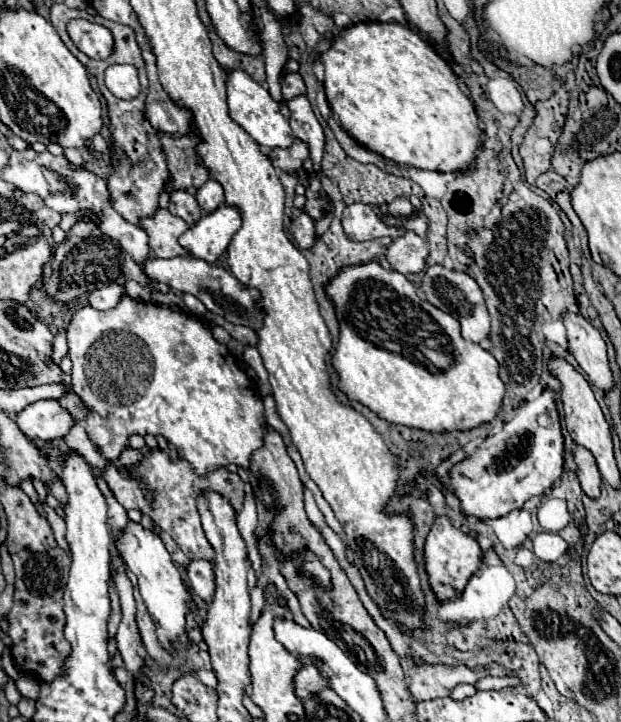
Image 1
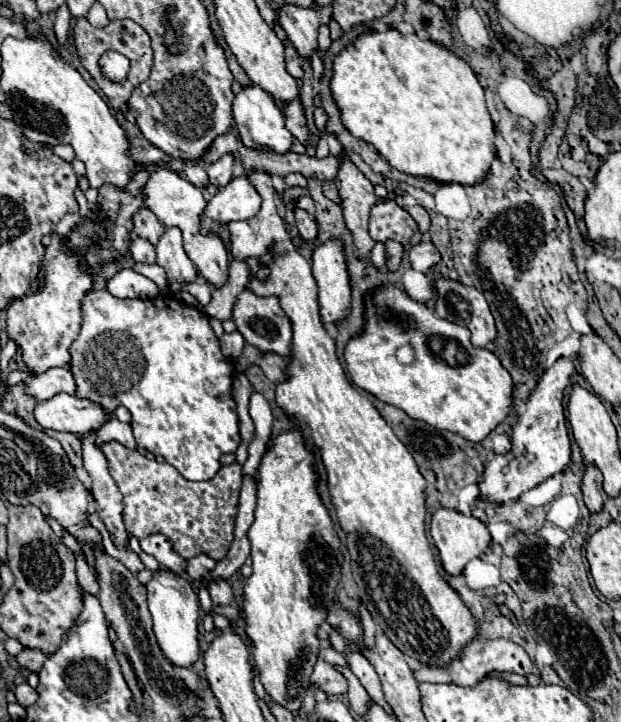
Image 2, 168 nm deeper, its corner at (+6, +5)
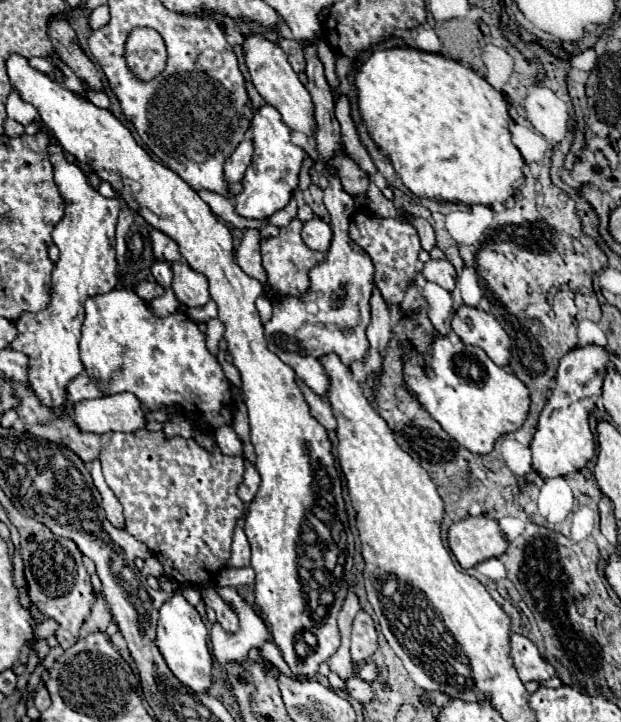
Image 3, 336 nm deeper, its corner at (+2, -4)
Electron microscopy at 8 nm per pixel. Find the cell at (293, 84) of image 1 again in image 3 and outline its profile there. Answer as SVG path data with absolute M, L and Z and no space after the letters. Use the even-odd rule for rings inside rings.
M282 38L282 40L280 40L280 48L286 52L288 62L292 64L294 72L304 72L304 68L306 68L306 60L304 60L304 50L302 50L302 44L300 44L298 40Z

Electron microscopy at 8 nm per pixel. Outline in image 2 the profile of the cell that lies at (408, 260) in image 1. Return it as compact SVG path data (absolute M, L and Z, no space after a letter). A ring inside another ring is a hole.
M422 241L422 243L414 245L414 247L410 247L408 259L410 259L412 269L424 273L424 271L428 271L430 267L434 267L440 261L440 253L432 243L424 243Z

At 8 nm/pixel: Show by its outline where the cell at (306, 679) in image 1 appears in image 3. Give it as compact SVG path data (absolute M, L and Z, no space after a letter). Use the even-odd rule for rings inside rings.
M358 676L348 678L346 680L346 686L348 686L348 694L352 698L356 698L358 702L362 702L362 704L368 704L374 698L374 690L372 690L370 682L366 682L366 680L358 678Z

